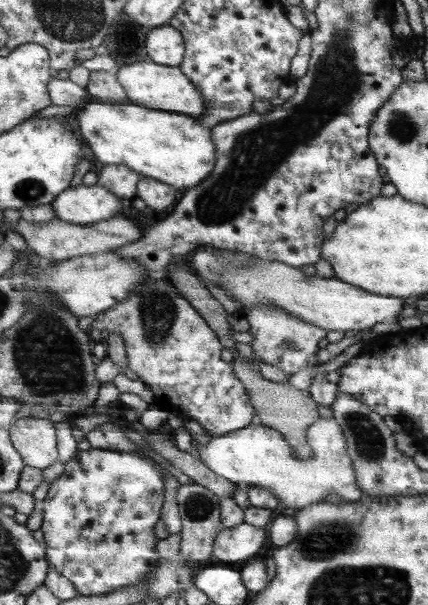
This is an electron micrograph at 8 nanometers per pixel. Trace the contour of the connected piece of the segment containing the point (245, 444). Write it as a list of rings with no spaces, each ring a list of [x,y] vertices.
[[[320,418],[317,423],[309,425],[307,440],[312,449],[313,457],[297,458],[292,446],[285,442],[281,434],[269,426],[259,425],[245,428],[241,431],[231,432],[229,435],[218,436],[199,448],[199,457],[217,475],[231,480],[242,488],[263,488],[269,494],[273,494],[277,500],[281,500],[285,508],[297,508],[298,510],[318,501],[327,501],[332,497],[333,502],[357,502],[361,499],[360,486],[357,486],[357,476],[352,464],[352,458],[348,454],[348,442],[345,441],[344,432],[333,420]]]

